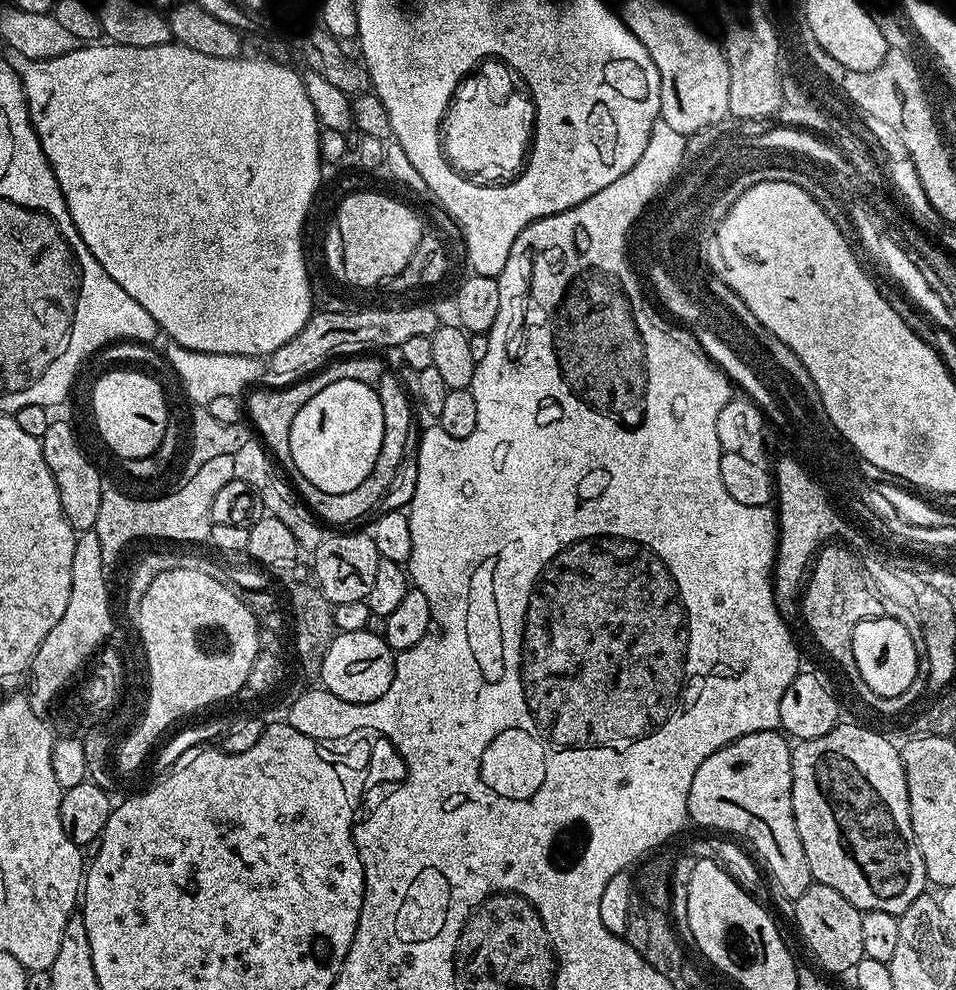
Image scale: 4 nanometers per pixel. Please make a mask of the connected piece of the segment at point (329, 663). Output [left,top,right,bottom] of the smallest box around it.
[319,631,396,704]

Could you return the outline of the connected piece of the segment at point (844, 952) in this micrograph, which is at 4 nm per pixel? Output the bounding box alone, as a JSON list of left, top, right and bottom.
[794,882,864,973]

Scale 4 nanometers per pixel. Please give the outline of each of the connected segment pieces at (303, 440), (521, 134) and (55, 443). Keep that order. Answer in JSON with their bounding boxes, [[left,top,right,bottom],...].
[[290,379,386,494],[440,58,534,186],[39,419,102,533]]

